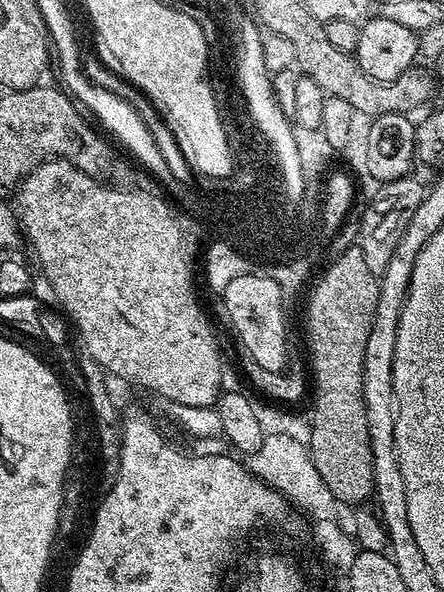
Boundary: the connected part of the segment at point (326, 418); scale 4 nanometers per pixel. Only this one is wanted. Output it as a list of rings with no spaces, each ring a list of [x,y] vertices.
[[[358,247],[347,249],[323,274],[319,277],[319,282],[315,285],[315,290],[311,293],[311,298],[307,301],[307,345],[311,348],[311,369],[310,376],[315,376],[315,395],[313,402],[316,406],[315,414],[315,433],[312,435],[313,445],[311,446],[311,459],[320,472],[321,479],[325,481],[325,486],[329,487],[336,500],[344,506],[362,506],[362,501],[370,502],[375,491],[375,480],[373,479],[373,451],[369,443],[369,423],[365,419],[365,395],[363,394],[363,368],[365,367],[365,343],[369,343],[369,331],[377,311],[377,299],[379,298],[379,277],[369,271],[365,264],[362,251]]]

